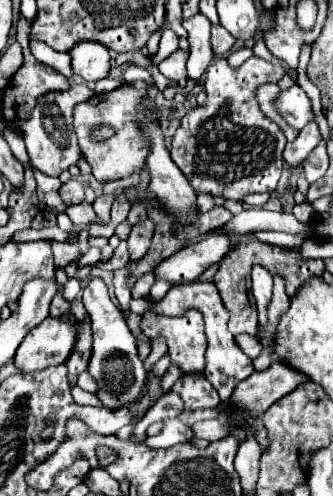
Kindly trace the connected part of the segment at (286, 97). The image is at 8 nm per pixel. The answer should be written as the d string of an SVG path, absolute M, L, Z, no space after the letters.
M299 86L283 90L279 100L277 100L277 106L279 106L281 116L297 130L301 130L303 126L307 126L313 120L311 102Z

